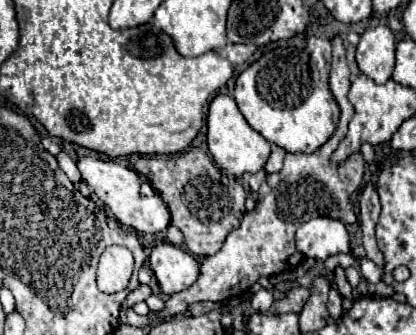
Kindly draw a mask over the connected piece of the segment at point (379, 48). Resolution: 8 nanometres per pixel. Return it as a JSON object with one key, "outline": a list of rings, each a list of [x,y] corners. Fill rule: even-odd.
{"outline":[[[388,25],[366,29],[360,35],[356,63],[376,83],[386,83],[396,65],[396,37]]]}

